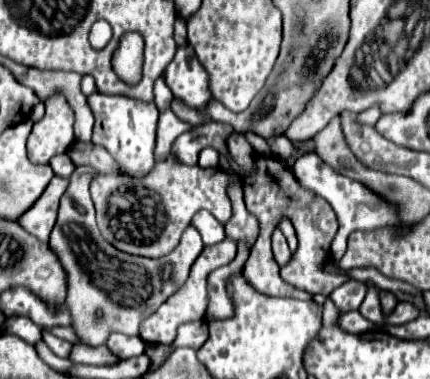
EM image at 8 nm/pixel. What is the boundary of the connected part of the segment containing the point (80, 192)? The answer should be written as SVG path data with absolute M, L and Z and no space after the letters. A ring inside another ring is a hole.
M79 166L71 174L71 184L61 198L59 216L49 236L49 246L59 254L69 274L67 310L71 312L71 326L79 338L79 344L101 346L111 332L125 336L137 336L137 324L151 316L179 286L185 284L189 268L203 250L199 232L189 226L175 250L163 258L139 258L125 254L105 242L95 224L95 208L89 194L95 168ZM101 310L101 316L95 316Z

